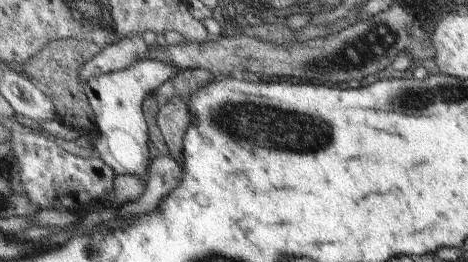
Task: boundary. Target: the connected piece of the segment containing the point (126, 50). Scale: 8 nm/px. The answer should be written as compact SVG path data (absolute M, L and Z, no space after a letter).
M140 34L132 39L128 37L127 40L116 42L116 45L105 46L102 53L82 69L81 79L85 80L86 85L92 77L124 71L138 63L144 63L148 61L152 48L152 45L148 45Z

